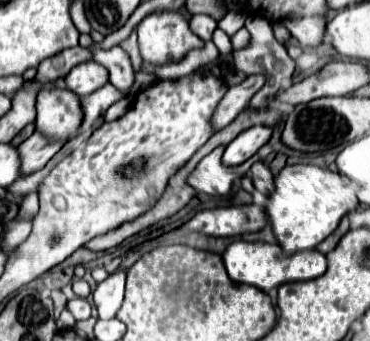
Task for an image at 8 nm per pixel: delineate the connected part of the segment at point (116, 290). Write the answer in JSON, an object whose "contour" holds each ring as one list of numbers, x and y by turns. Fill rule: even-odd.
{"contour":[[117,271,97,285,97,289,93,291,93,299,99,311,99,319,115,317,115,313,123,303,123,291,125,291,125,271]]}

